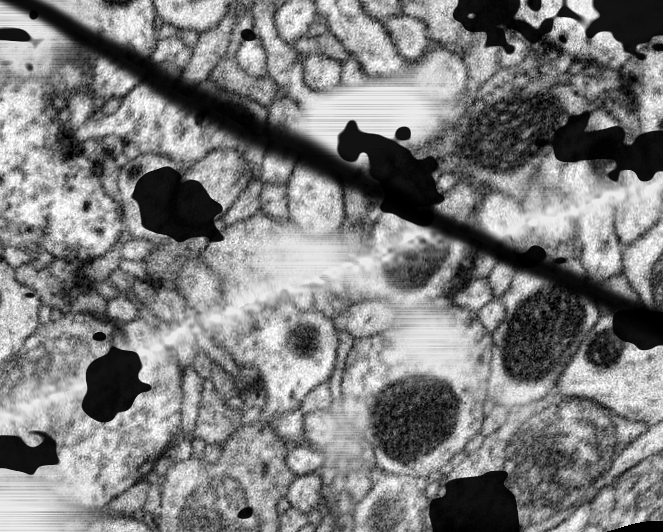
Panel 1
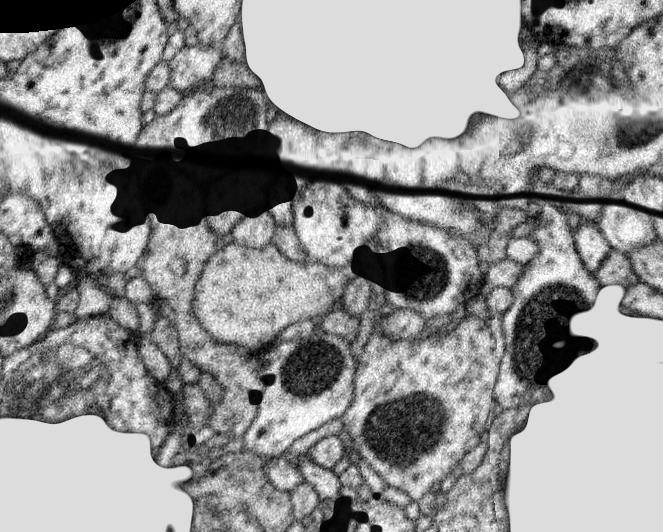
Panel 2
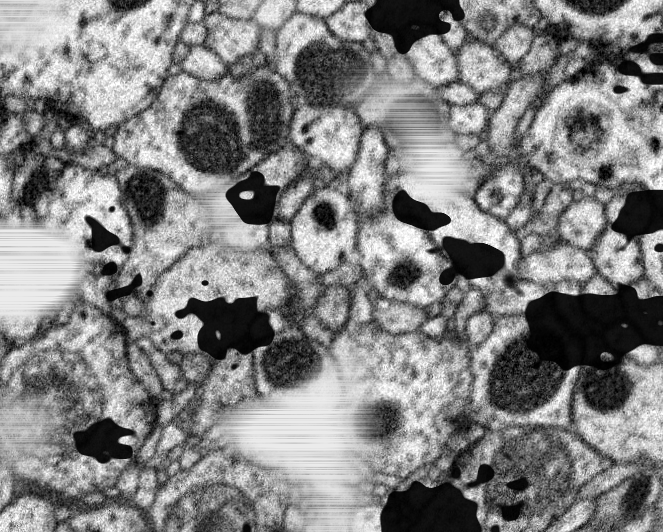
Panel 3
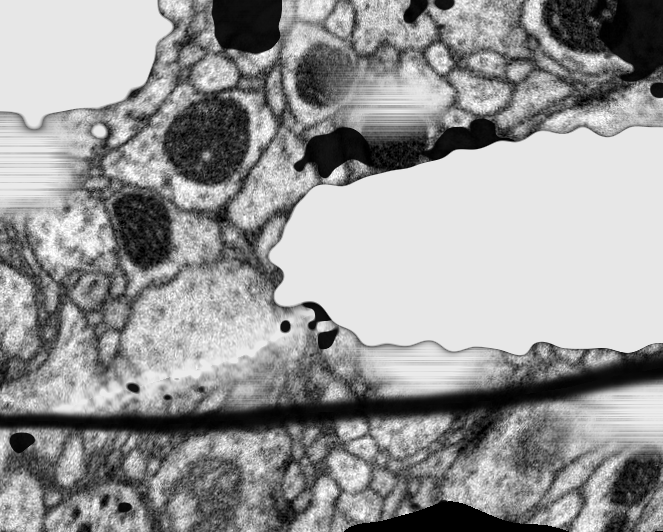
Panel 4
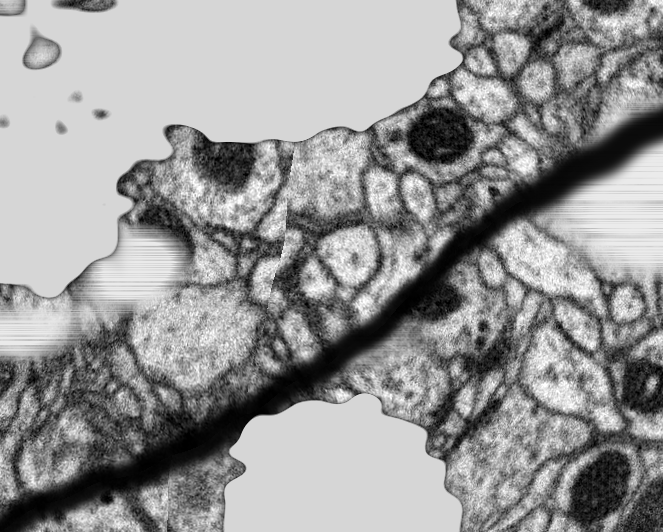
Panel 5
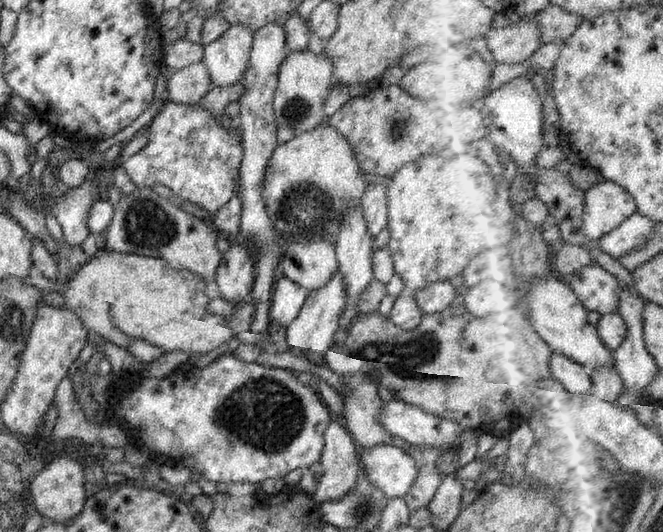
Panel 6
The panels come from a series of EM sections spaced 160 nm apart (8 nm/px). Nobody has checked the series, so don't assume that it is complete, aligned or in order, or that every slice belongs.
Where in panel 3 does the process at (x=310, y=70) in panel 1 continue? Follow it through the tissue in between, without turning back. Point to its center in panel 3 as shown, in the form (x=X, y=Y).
(x=351, y=23)

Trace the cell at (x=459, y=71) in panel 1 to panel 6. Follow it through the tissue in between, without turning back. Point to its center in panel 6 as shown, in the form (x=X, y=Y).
(x=513, y=45)

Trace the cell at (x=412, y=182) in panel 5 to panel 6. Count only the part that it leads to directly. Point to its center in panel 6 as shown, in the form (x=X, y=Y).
(x=374, y=206)

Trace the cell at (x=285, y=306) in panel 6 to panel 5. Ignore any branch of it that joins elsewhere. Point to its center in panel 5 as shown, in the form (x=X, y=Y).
(x=319, y=286)

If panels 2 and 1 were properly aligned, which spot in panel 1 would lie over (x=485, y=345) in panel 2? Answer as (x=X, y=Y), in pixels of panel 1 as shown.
(x=475, y=329)

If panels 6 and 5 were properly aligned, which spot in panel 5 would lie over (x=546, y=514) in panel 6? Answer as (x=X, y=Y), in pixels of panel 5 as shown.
(x=518, y=472)

